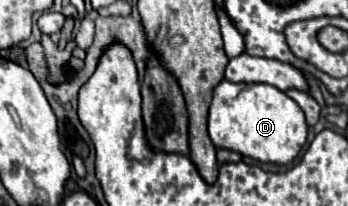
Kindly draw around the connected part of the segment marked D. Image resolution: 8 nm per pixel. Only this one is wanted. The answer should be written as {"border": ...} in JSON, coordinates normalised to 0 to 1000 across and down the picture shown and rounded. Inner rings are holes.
{"border":[[[632,393],[603,500],[598,646],[621,723],[661,723],[753,791],[828,801],[879,694],[885,602],[856,500],[770,403]]]}

